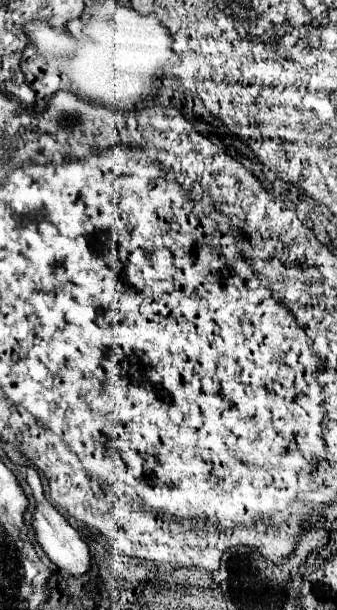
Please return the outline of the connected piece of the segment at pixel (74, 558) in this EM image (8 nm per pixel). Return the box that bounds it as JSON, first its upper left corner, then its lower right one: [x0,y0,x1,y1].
[26,467,90,577]

